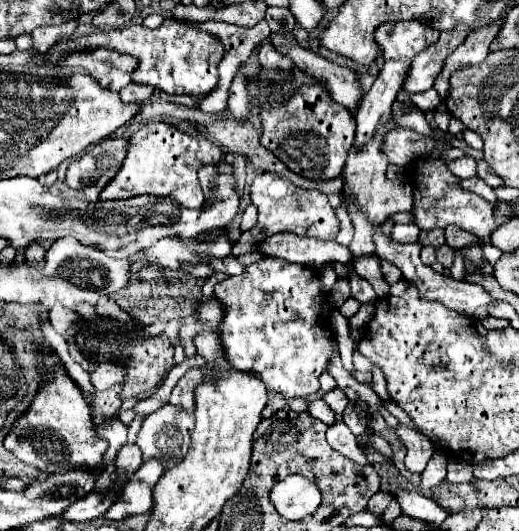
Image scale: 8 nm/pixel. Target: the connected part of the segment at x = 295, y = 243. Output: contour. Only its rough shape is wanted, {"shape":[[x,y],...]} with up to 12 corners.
{"shape":[[275,234],[257,246],[263,256],[319,268],[351,264],[353,254],[335,240]]}

